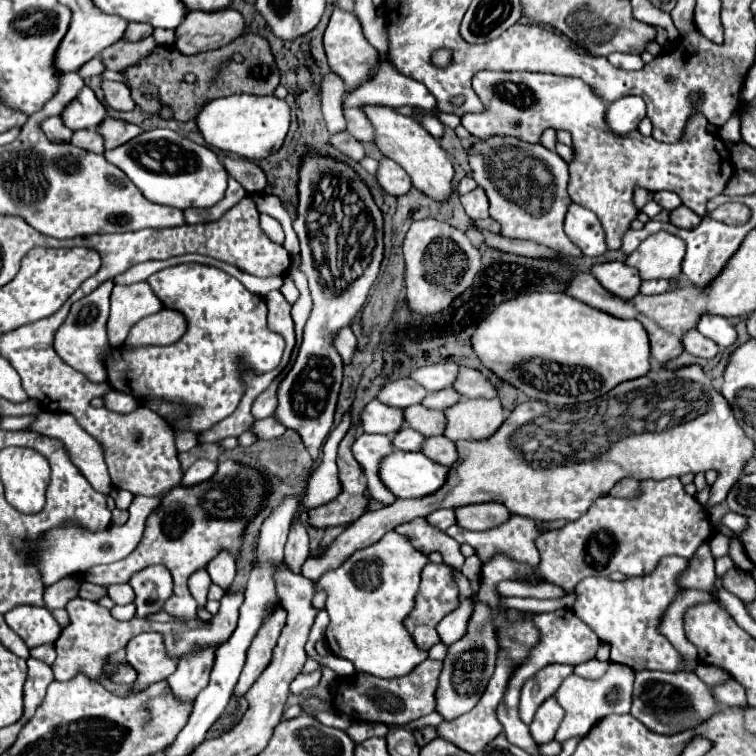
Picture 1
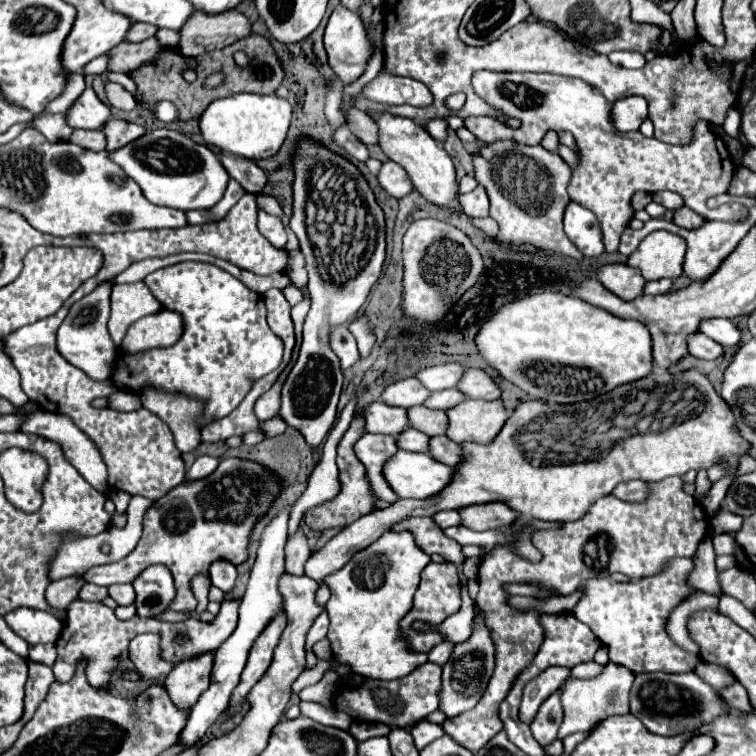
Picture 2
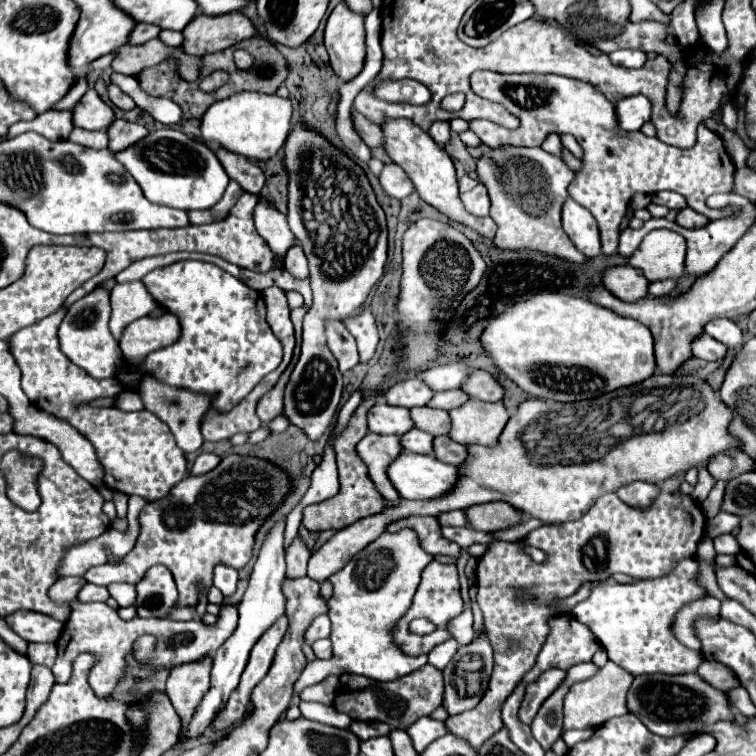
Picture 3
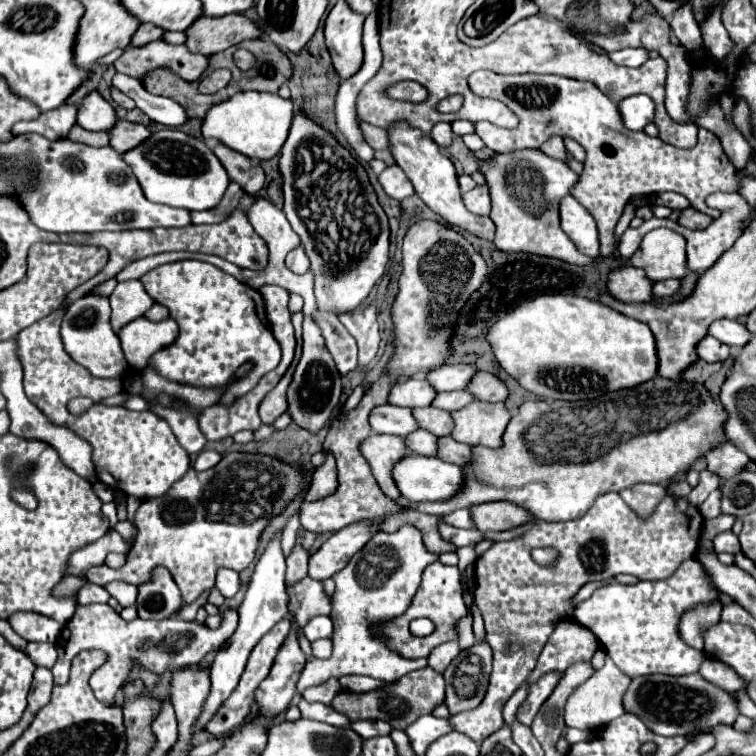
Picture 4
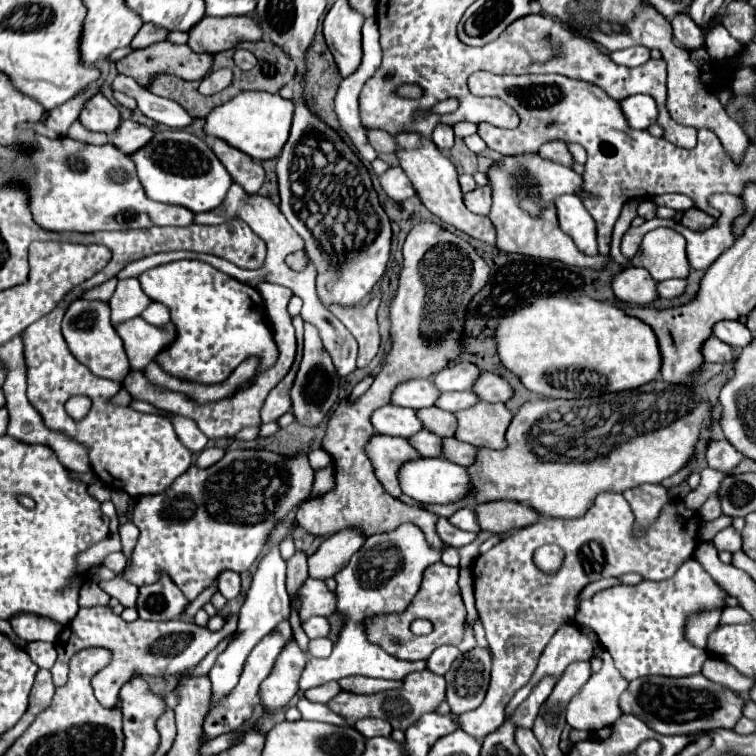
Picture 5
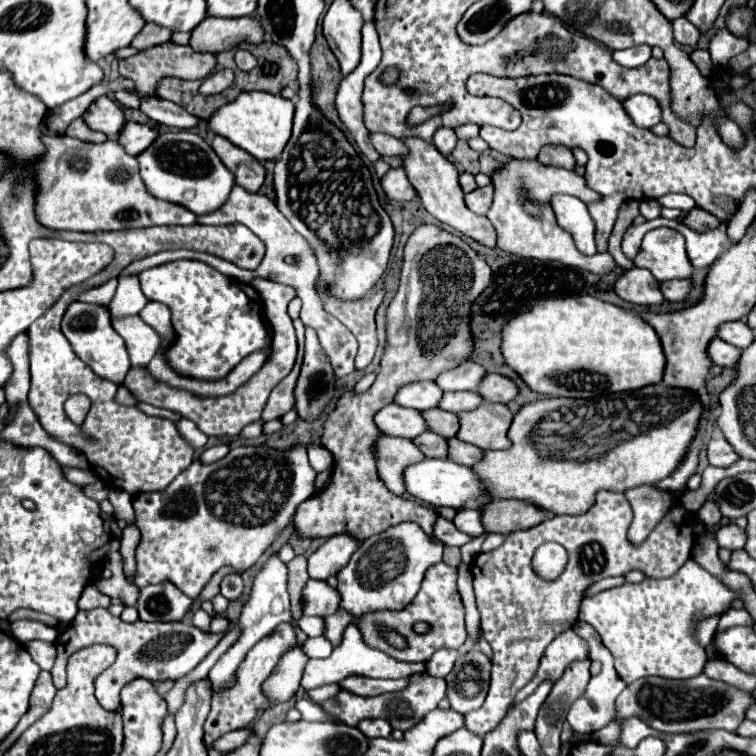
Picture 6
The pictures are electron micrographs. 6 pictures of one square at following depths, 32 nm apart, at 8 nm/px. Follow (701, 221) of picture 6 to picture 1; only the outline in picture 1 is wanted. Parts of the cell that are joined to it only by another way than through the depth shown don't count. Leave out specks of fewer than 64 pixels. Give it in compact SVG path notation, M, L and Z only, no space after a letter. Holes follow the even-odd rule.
M678 206L676 210L670 212L670 222L678 228L696 228L700 224L700 216L694 214L692 210L688 210L686 206Z

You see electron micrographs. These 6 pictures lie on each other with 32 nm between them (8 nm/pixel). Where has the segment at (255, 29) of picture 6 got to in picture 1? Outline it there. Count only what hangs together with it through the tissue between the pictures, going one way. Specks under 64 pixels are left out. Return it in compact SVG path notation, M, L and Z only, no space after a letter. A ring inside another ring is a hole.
M216 10L216 14L188 12L188 18L174 30L174 48L182 54L198 54L226 46L246 30L244 18L236 10Z

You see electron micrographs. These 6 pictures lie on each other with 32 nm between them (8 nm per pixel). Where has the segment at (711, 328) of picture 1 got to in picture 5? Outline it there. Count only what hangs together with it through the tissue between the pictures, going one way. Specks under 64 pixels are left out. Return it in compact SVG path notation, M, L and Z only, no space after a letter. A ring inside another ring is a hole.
M724 320L712 328L712 334L732 348L744 348L752 340L752 332L738 320Z

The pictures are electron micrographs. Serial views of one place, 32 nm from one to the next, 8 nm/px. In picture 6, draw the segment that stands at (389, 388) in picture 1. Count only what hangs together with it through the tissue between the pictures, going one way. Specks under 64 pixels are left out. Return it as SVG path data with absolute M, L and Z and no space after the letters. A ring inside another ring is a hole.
M424 380L424 382L410 382L408 386L402 386L402 390L396 392L394 402L398 406L406 406L414 410L428 410L438 406L440 398L442 398L442 390L436 386L436 382ZM412 404L418 404L418 406L412 406Z

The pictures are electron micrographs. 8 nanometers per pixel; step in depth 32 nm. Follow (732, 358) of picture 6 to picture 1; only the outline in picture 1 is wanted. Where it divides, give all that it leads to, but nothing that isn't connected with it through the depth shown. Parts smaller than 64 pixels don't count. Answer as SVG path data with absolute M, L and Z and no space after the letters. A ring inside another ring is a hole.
M688 330L688 334L684 334L684 350L700 358L714 358L720 352L718 344L702 336L698 330Z

